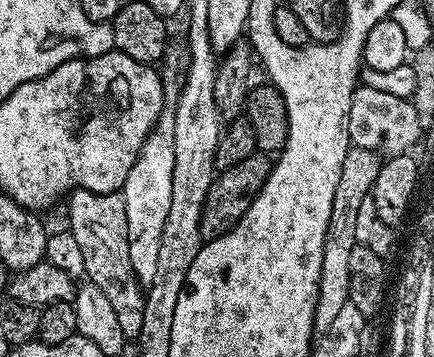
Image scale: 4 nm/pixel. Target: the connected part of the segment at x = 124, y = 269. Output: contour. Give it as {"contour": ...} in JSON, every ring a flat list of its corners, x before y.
{"contour":[[75,188,69,194,69,201,68,231,76,235,76,244,84,255,89,284,100,287,100,291,104,291,105,297,112,303,120,331,124,331,127,339,136,339,140,335,140,327,144,327,146,295,128,255,128,215,124,215,121,192,93,193,87,189]]}

